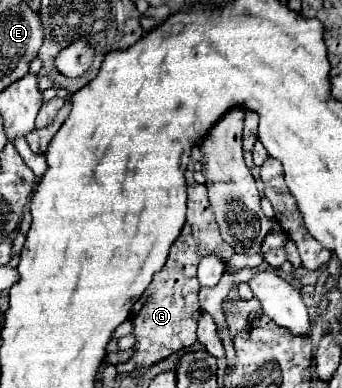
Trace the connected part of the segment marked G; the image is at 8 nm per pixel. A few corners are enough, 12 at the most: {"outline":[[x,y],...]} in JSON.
{"outline":[[187,182],[189,236],[131,310],[135,352],[151,366],[197,340],[197,264],[227,262],[203,184]]}

